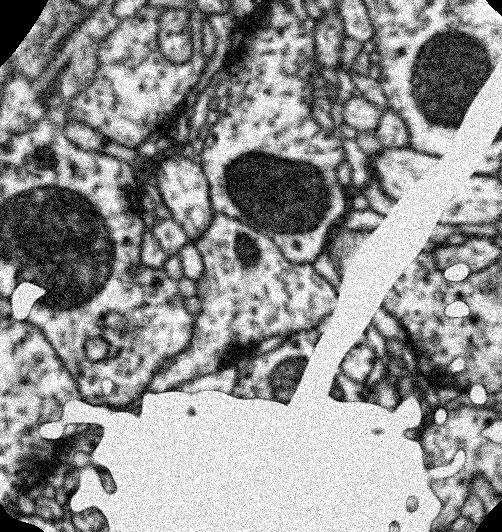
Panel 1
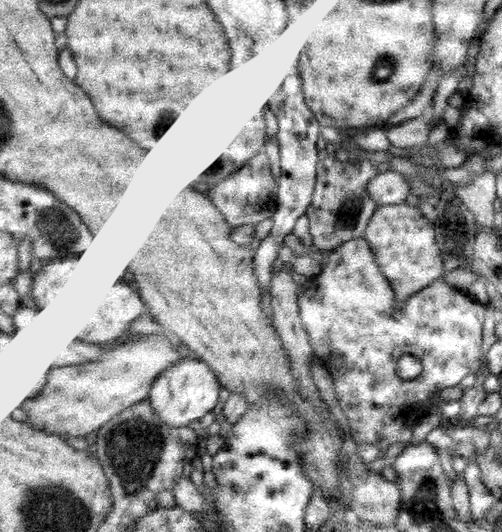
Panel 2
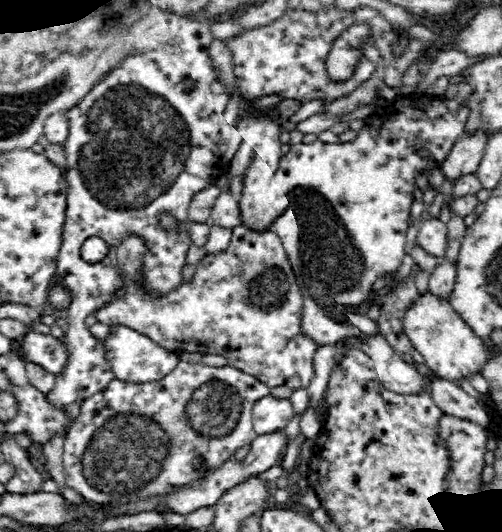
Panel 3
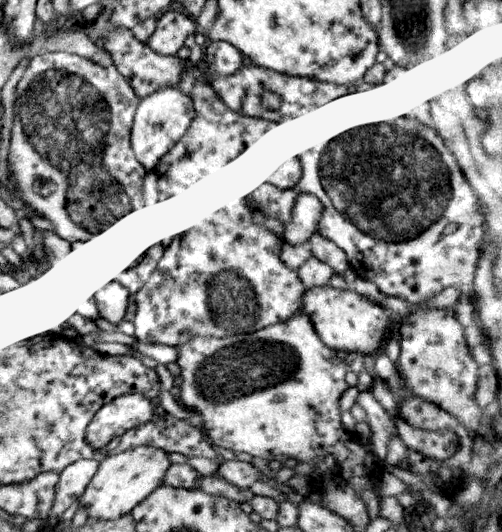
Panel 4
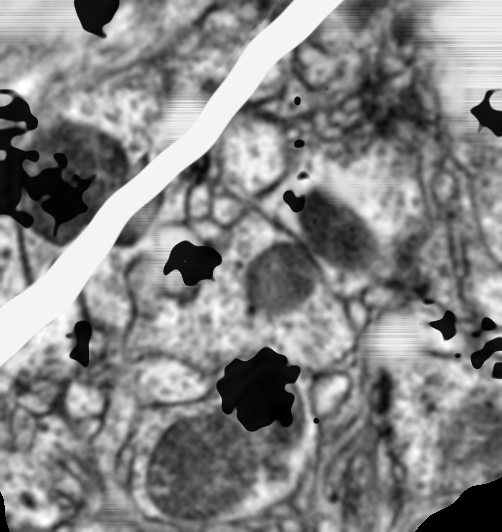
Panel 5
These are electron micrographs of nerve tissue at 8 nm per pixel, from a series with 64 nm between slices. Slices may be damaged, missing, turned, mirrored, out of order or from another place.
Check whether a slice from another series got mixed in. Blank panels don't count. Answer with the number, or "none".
2

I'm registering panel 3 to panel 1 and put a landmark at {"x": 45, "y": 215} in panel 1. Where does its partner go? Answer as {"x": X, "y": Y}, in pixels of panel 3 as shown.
{"x": 149, "y": 119}

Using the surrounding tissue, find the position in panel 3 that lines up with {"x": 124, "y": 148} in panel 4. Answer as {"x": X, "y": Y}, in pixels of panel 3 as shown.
{"x": 155, "y": 392}

